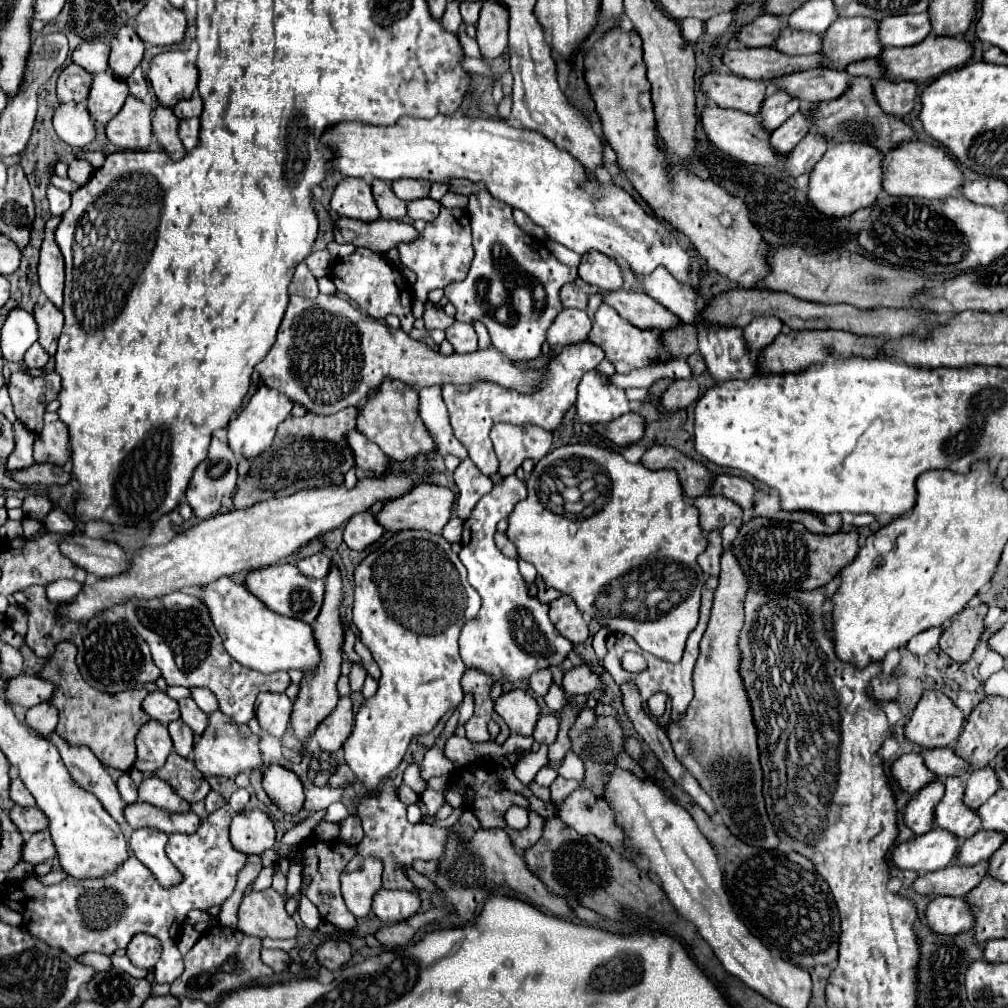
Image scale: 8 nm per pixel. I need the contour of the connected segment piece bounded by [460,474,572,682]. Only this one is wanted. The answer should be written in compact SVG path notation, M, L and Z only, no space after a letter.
M514 474L506 476L476 504L472 516L464 522L460 560L468 570L468 582L480 594L482 606L476 618L462 626L460 656L466 666L488 672L494 680L516 682L528 678L532 672L558 666L572 650L572 642L556 632L548 618L548 606L530 596L526 582L518 570L518 562L506 558L494 544L496 524L508 518L516 502L526 496L526 482Z

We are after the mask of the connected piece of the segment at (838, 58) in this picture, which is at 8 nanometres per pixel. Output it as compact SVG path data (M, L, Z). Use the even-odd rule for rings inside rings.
M866 16L838 18L824 34L822 52L828 56L834 68L844 70L852 60L864 60L880 56L884 50L878 38L878 22Z

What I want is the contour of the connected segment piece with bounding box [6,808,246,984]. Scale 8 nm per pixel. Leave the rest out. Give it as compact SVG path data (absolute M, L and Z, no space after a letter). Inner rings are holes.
M220 808L218 812L210 814L192 836L168 836L168 858L182 874L182 882L176 886L158 886L150 870L130 856L118 870L100 878L74 880L70 876L60 884L46 886L40 882L40 876L30 874L18 884L22 892L8 894L6 906L22 914L22 926L34 938L60 948L72 958L78 958L86 952L114 954L114 950L126 948L134 934L148 932L162 942L162 958L156 964L156 982L172 984L184 970L177 941L178 930L182 928L186 914L194 908L208 910L212 906L222 906L224 900L234 892L236 874L246 862L246 856L230 844L230 820L232 816L228 810ZM98 922L102 928L96 926Z

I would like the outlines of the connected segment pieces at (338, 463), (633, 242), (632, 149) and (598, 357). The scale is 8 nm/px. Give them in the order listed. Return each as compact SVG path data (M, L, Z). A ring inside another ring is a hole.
M344 408L330 416L318 416L308 412L302 418L286 418L278 426L270 448L252 460L248 476L232 494L234 508L248 508L268 498L290 496L300 488L316 484L342 484L344 474L354 466L352 452L348 444L344 444L344 432L356 428L356 414L358 408ZM318 442L322 442L324 452L318 450Z
M404 116L394 124L394 128L364 124L364 122L344 122L332 126L322 136L322 144L336 152L332 166L342 176L372 176L386 182L398 178L420 178L428 182L448 182L450 178L466 178L470 182L482 182L486 190L500 202L522 210L534 224L542 226L548 238L558 244L584 254L588 250L600 250L610 258L622 258L634 274L650 274L656 266L666 266L680 282L690 282L698 286L698 278L690 276L690 256L678 244L674 232L670 232L656 218L646 214L634 198L612 182L598 182L584 174L582 164L568 152L556 148L544 134L512 128L504 120L490 118L468 118L468 116L434 116L432 120Z
M622 28L604 32L604 36L584 52L584 78L602 120L604 140L614 148L622 172L650 204L656 216L684 232L708 262L708 268L742 288L764 290L764 278L770 272L770 264L766 262L770 246L752 224L746 202L728 194L712 180L700 180L686 168L672 168L672 172L668 172L668 164L664 164L664 152L656 146L656 120L640 36L634 30Z
M580 342L572 348L566 348L556 360L550 364L548 384L536 394L520 394L508 388L500 388L496 384L468 384L468 386L442 386L442 398L450 414L450 424L454 436L464 444L468 450L470 460L478 466L484 476L492 476L498 472L498 458L492 450L490 442L490 428L498 422L510 424L538 424L546 430L554 430L560 426L566 410L570 410L576 402L576 388L582 380L584 372L594 370L604 360L604 350L592 342Z

